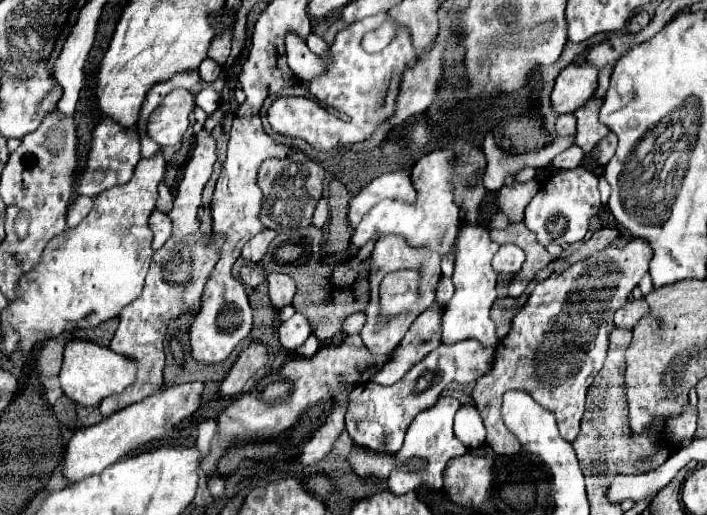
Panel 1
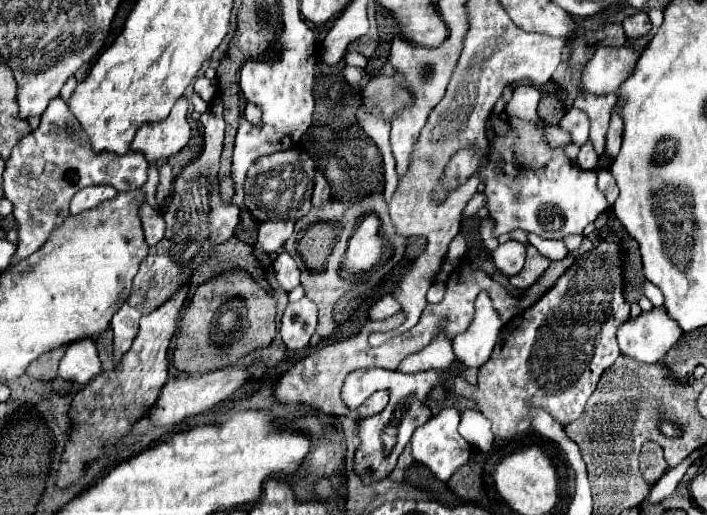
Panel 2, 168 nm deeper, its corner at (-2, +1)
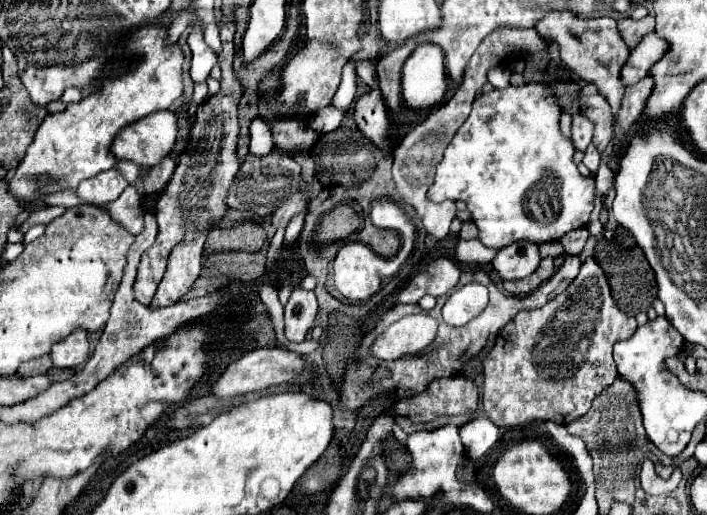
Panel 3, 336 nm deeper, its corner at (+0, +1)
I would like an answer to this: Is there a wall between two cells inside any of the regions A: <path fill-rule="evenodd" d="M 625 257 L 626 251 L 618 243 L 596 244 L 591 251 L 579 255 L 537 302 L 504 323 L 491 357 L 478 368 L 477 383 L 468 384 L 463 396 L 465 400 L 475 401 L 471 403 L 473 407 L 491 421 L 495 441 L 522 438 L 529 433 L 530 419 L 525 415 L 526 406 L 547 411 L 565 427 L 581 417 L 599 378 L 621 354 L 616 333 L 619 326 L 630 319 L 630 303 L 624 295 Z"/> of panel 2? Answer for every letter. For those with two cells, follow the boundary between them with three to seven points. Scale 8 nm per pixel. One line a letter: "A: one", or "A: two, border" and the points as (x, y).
A: one

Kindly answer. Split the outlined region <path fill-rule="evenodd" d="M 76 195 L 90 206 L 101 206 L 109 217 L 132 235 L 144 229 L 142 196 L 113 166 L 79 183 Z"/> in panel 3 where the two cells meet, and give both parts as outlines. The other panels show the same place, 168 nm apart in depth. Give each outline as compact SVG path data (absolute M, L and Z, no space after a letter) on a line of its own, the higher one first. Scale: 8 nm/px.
M113 166L79 183L76 195L90 206L104 206L119 198L121 192L129 186L121 171Z
M129 184L118 199L101 206L109 217L121 227L128 229L132 235L140 234L144 229L144 210L142 209L142 196Z

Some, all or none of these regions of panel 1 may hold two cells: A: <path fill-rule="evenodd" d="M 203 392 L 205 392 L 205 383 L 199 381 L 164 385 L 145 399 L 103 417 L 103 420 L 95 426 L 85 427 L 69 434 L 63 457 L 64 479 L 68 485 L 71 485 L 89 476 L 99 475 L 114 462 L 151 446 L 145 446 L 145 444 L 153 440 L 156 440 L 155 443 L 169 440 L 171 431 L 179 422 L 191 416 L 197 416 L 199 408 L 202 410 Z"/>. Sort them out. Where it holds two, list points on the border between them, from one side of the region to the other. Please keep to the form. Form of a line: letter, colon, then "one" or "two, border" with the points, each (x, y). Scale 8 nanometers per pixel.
A: one

